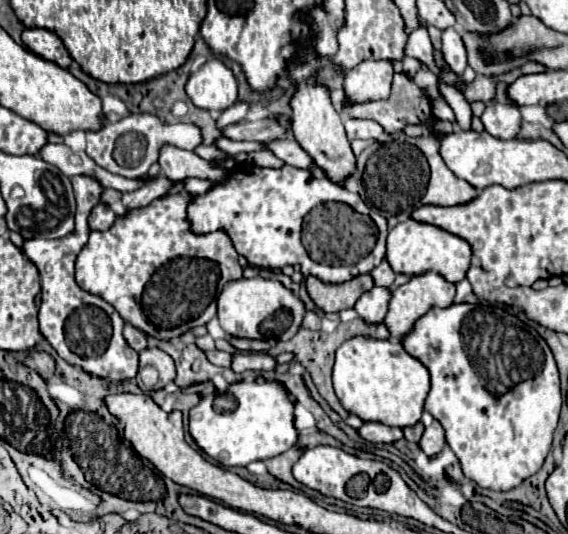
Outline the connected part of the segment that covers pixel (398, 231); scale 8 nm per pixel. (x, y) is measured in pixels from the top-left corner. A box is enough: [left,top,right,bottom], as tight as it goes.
[386,219,470,283]

